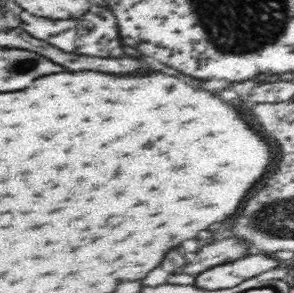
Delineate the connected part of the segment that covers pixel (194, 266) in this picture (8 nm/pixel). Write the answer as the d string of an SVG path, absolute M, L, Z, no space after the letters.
M224 239L220 243L208 244L200 247L192 261L188 261L184 267L180 267L174 275L186 273L197 276L199 273L213 267L234 261L240 256L249 254L248 249L239 239Z

